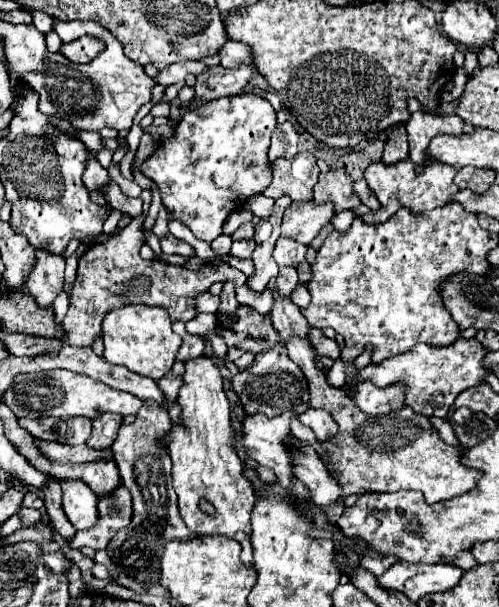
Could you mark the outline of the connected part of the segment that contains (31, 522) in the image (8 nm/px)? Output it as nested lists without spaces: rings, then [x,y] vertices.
[[[21,508],[17,512],[17,516],[21,518],[23,522],[23,528],[31,528],[31,526],[37,526],[41,522],[41,512],[39,510],[29,510],[29,508]]]

